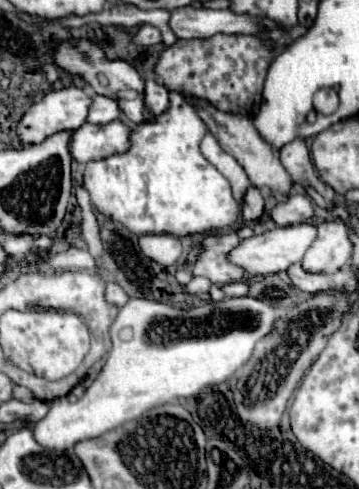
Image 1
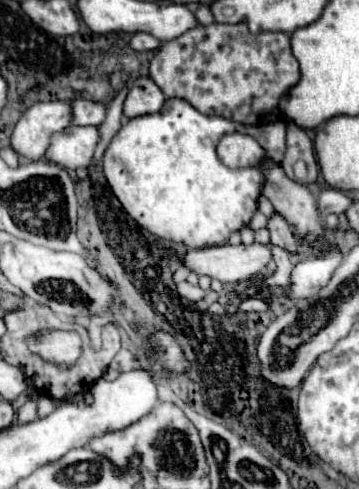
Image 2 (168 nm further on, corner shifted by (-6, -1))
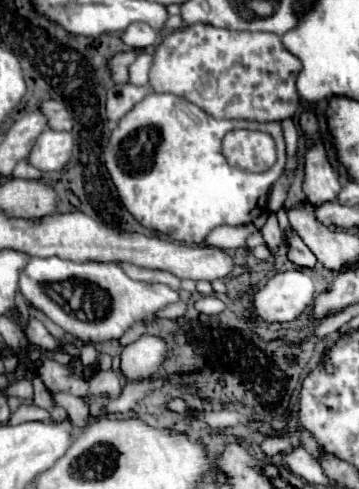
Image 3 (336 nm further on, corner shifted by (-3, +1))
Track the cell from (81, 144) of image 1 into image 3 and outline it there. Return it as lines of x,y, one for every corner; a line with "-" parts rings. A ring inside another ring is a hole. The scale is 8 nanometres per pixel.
48,128
36,140
36,146
32,148
28,160
42,172
62,170
72,156
72,148
74,148
72,132
56,132

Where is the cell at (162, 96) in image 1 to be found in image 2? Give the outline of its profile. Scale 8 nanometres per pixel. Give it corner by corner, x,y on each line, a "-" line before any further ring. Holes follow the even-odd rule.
137,78
125,98
123,104
123,116
135,118
143,114
153,114
163,108
165,96
159,92
157,84
151,78

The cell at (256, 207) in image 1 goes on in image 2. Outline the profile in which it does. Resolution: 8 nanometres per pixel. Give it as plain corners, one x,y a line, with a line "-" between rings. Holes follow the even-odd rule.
275,214
273,218
269,218
267,228
269,228
269,232
271,232
271,244
277,244
277,246
285,248
287,252
297,254
299,244
297,244
297,240
295,240
293,232
291,232
291,226
283,220
283,216

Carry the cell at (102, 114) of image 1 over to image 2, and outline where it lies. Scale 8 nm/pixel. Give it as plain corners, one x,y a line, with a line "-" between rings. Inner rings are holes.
71,100
71,124
75,126
99,126
105,120
107,108
91,100

